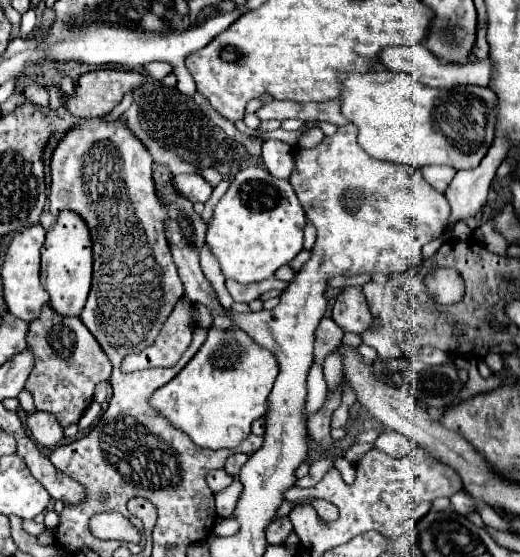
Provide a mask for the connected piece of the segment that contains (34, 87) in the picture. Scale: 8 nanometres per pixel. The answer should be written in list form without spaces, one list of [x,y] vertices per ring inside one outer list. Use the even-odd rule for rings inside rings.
[[[27,83],[25,85],[25,89],[23,89],[23,95],[31,101],[31,103],[35,103],[35,105],[41,105],[41,107],[47,107],[49,105],[49,93],[47,93],[47,89],[45,87],[41,87],[41,85],[37,85],[37,83]]]

